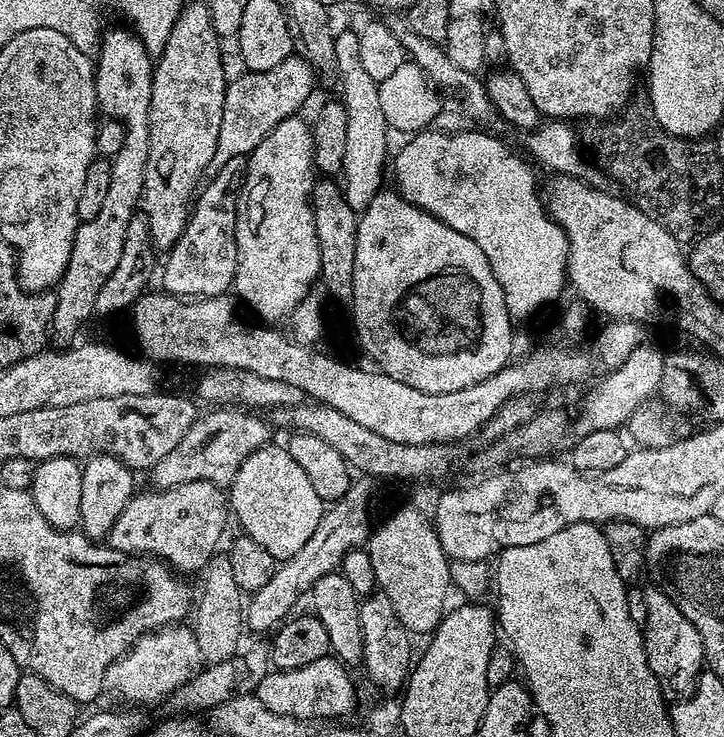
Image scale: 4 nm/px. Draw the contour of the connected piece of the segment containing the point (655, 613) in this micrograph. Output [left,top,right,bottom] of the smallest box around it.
[642,586,706,694]

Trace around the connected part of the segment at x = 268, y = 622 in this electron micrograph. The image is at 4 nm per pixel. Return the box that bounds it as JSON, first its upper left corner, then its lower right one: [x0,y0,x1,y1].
[246,478,377,633]

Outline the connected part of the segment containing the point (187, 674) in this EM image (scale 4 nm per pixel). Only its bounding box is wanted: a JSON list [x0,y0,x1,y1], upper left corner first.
[104,622,202,706]

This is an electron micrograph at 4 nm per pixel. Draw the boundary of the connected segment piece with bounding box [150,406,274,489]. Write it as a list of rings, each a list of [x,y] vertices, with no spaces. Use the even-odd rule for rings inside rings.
[[[220,406],[217,412],[208,412],[201,415],[190,426],[190,430],[166,454],[166,458],[159,460],[150,470],[150,476],[157,489],[173,488],[182,486],[186,482],[198,482],[209,480],[211,484],[221,486],[231,485],[232,480],[238,474],[242,462],[254,450],[263,448],[265,444],[273,439],[274,429],[267,419],[260,416],[251,416],[251,411],[239,412],[236,406]]]

